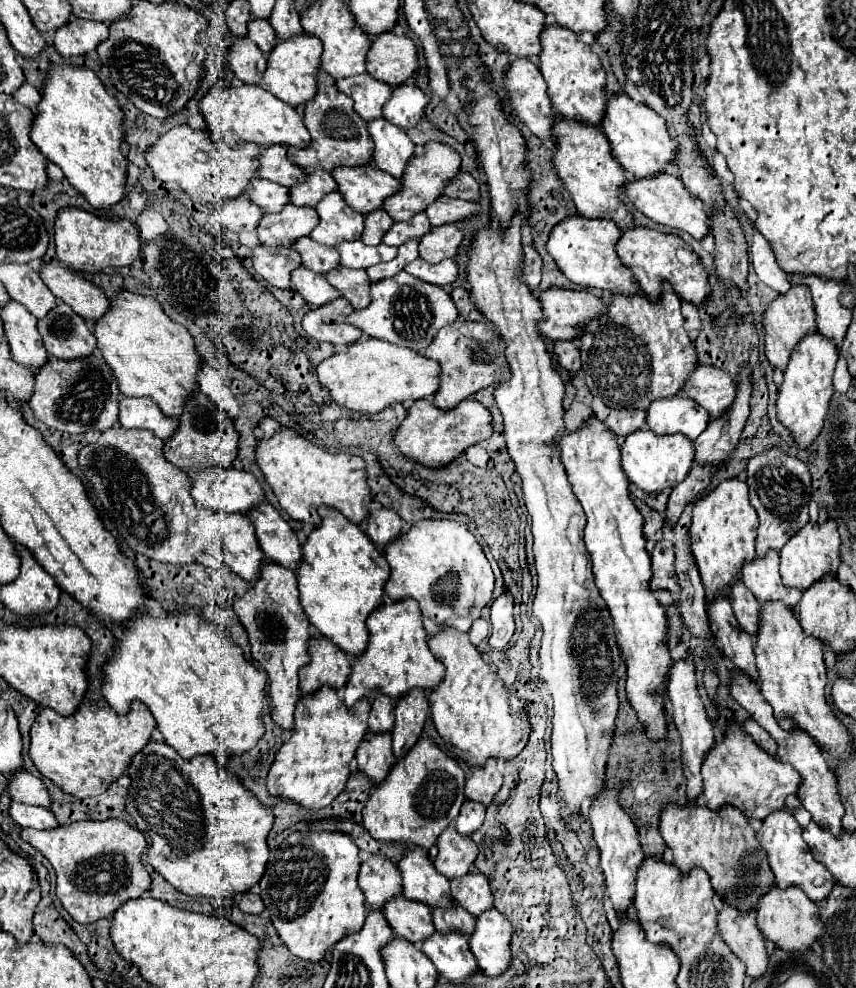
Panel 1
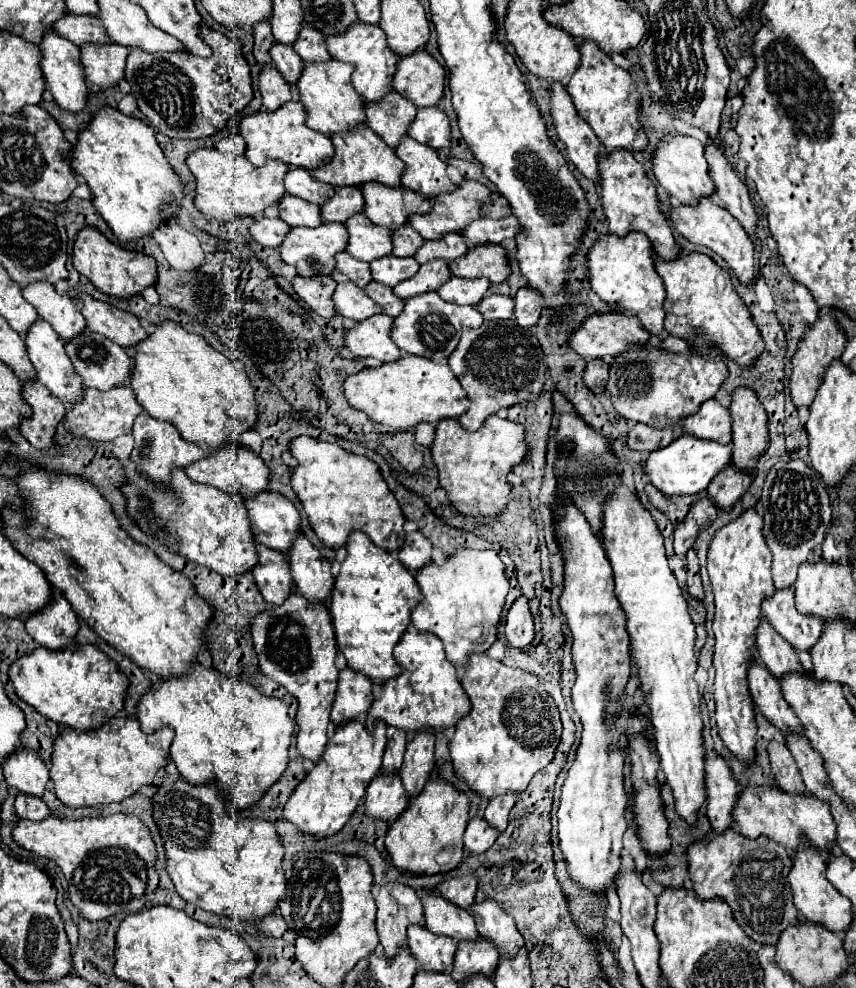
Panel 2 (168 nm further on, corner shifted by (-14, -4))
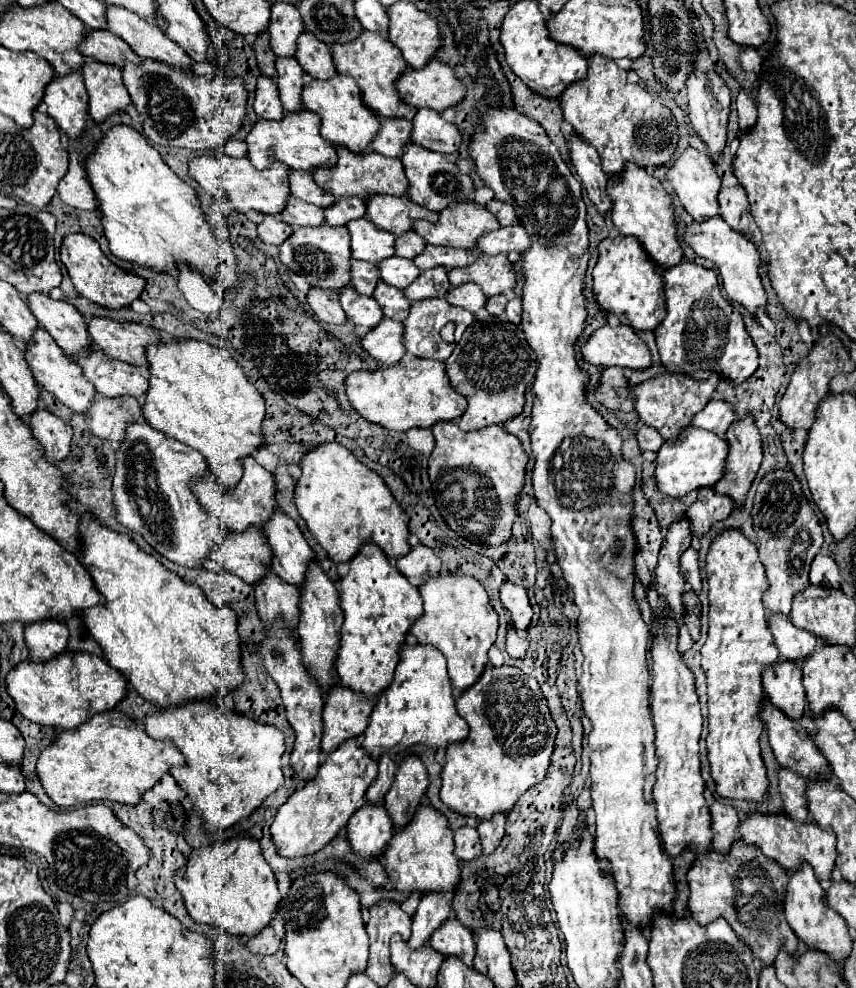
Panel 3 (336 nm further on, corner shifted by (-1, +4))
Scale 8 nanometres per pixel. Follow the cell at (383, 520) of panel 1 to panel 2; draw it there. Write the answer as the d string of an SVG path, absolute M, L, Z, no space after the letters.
M414 530L414 532L406 532L404 544L396 550L396 556L410 572L416 572L418 568L422 568L432 560L430 550L432 544L422 536L420 530Z

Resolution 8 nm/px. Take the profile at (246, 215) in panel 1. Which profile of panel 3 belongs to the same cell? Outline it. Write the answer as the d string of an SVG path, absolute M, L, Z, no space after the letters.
M265 216L265 220L257 226L257 232L259 232L259 238L265 242L265 244L275 244L275 246L281 246L283 240L287 240L287 236L291 236L291 226L281 222L277 216Z

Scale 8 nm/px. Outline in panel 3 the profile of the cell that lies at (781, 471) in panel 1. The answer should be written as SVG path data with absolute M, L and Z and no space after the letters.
M777 470L763 476L753 502L753 528L759 536L759 558L769 578L769 590L763 604L769 614L791 616L791 600L795 592L809 586L809 566L823 546L823 534L815 512L803 496L801 484L791 470Z

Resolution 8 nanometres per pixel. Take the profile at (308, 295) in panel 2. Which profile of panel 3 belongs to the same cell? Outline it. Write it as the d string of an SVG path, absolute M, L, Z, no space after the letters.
M313 288L307 296L307 302L321 322L329 322L329 324L345 324L347 322L347 314L343 312L343 308L339 304L337 292Z

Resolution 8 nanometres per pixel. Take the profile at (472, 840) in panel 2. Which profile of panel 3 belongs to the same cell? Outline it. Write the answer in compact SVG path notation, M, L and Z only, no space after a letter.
M463 826L455 832L455 856L463 862L471 862L471 860L481 856L479 834L475 828Z

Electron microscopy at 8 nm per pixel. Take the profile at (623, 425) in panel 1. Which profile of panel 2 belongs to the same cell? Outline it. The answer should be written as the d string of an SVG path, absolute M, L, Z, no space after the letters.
M634 424L628 430L626 436L626 444L632 450L640 450L640 452L652 452L656 448L668 446L674 440L674 430L672 428L648 428L644 424Z

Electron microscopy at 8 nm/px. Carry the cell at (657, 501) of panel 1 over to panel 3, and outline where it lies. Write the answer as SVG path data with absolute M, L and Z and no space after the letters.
M653 452L643 454L643 492L649 500L649 504L653 506L657 520L659 520L659 526L663 530L667 530L675 520L683 520L687 508L699 496L697 492L691 492L685 498L663 496L663 492L659 492L659 488L655 484L655 454Z

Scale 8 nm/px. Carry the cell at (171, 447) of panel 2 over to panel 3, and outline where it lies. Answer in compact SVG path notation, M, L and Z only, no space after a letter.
M133 422L125 442L117 448L117 472L113 476L115 516L129 532L137 532L167 560L185 568L203 568L211 548L223 544L229 530L209 514L191 490L191 484L207 474L203 454L153 430L147 422Z

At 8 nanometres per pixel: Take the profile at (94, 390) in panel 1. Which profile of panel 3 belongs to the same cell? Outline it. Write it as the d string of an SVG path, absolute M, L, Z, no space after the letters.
M131 396L101 398L95 400L87 412L87 422L95 436L111 444L119 444L125 440L127 426L131 422L139 422L141 416L141 406Z

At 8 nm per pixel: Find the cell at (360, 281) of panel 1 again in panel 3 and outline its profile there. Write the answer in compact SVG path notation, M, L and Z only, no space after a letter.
M381 282L373 294L373 298L379 302L385 318L391 320L399 320L403 322L409 308L411 308L411 300L407 300L407 296L403 296L403 290L389 286L385 282Z

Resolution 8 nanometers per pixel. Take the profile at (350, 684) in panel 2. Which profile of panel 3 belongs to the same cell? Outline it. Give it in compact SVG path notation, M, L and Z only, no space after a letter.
M335 686L325 700L323 708L323 752L333 752L343 740L357 738L367 730L371 716L371 702L363 694L355 694L345 686Z

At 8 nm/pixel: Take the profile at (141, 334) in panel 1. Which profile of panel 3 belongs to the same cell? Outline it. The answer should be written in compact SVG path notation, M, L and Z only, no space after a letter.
M177 340L175 344L159 344L147 348L149 360L149 390L143 398L143 416L151 428L179 440L195 450L199 450L207 464L209 472L215 476L225 490L233 490L243 478L241 460L253 456L257 448L265 444L261 422L265 418L265 400L259 390L247 380L243 368L229 356L227 350L215 348L199 340Z

